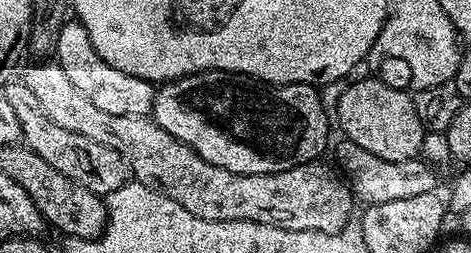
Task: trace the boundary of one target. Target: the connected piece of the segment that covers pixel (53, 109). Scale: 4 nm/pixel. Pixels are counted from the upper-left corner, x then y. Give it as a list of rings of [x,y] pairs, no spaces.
[[[35,62],[26,70],[23,82],[31,94],[35,94],[35,102],[43,110],[43,114],[55,126],[63,126],[63,130],[71,130],[71,134],[83,134],[83,138],[91,138],[91,142],[99,142],[103,146],[111,146],[120,154],[124,167],[131,173],[138,184],[148,184],[170,196],[183,210],[208,220],[242,220],[266,224],[272,228],[282,228],[292,232],[338,232],[350,222],[355,197],[349,191],[349,185],[332,167],[314,162],[300,164],[291,170],[283,170],[275,174],[251,174],[237,176],[231,170],[223,170],[223,166],[211,166],[195,150],[191,150],[179,138],[167,134],[149,116],[120,116],[119,114],[103,114],[90,102],[81,91],[71,86],[67,74],[56,62]]]

